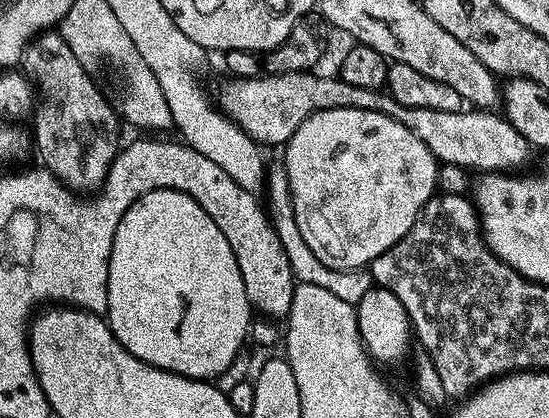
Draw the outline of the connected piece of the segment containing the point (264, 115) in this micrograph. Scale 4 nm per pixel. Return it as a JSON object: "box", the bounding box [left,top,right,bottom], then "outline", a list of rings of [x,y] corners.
{"box":[217,72,533,173],"outline":[[[301,72],[281,75],[262,75],[258,79],[231,79],[217,97],[220,110],[227,118],[233,120],[252,140],[260,146],[285,147],[290,143],[297,129],[308,119],[319,111],[332,111],[333,109],[355,108],[358,111],[381,113],[389,116],[391,120],[405,125],[410,132],[418,137],[422,143],[430,149],[430,152],[442,164],[467,169],[481,169],[483,173],[513,173],[522,170],[533,154],[533,148],[519,133],[513,129],[508,120],[496,112],[487,109],[469,109],[457,113],[442,113],[440,110],[413,109],[401,105],[396,98],[387,91],[369,89],[357,89],[349,85],[342,78],[321,77],[319,73]]]}

